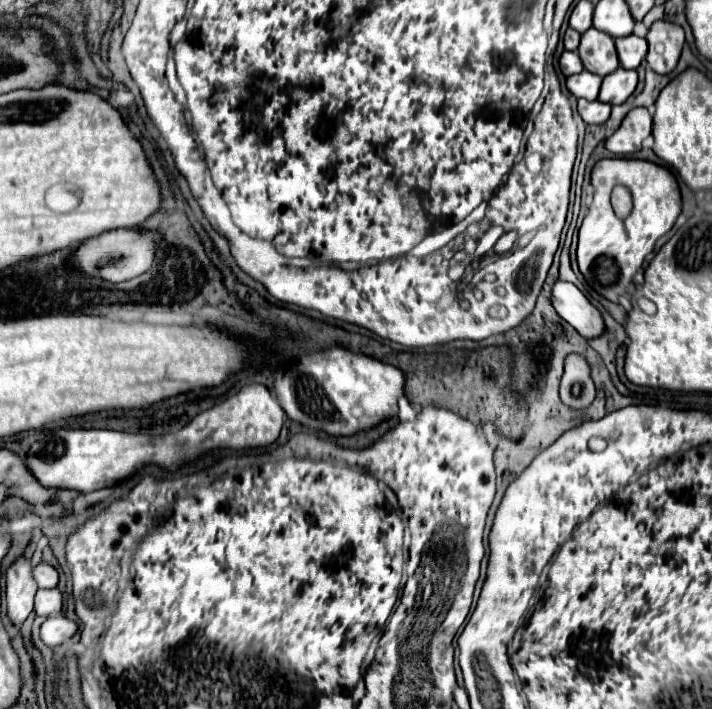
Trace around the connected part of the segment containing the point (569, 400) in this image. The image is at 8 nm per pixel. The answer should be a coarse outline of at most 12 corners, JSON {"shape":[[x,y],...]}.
{"shape":[[583,356],[565,360],[561,400],[587,408],[595,398],[591,368]]}

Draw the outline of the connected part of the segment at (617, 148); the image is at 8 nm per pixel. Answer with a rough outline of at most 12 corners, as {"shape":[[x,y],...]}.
{"shape":[[647,108],[631,110],[605,146],[631,156],[651,134]]}

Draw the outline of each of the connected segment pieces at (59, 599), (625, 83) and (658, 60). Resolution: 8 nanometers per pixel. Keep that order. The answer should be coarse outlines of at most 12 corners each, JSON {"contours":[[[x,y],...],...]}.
{"contours":[[[39,590],[35,596],[37,616],[57,614],[63,594]],[[617,68],[603,78],[599,100],[623,104],[637,86],[637,72]],[[657,20],[647,32],[647,62],[669,74],[681,56],[685,32]]]}

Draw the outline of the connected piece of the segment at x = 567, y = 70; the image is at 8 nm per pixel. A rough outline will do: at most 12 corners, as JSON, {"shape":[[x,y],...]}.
{"shape":[[563,52],[559,68],[565,76],[583,70],[583,62],[577,52]]}

